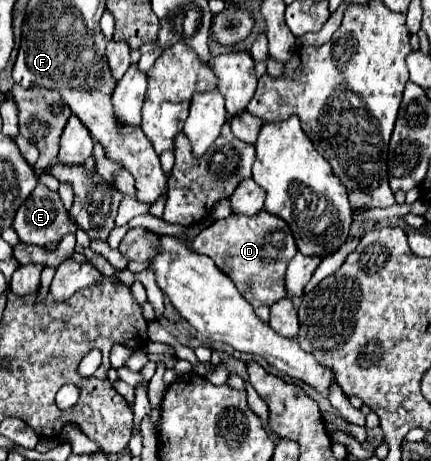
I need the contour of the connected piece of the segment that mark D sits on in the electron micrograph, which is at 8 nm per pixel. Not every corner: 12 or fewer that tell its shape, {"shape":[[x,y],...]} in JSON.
{"shape":[[230,215],[190,247],[252,307],[286,297],[298,251],[276,215]]}

